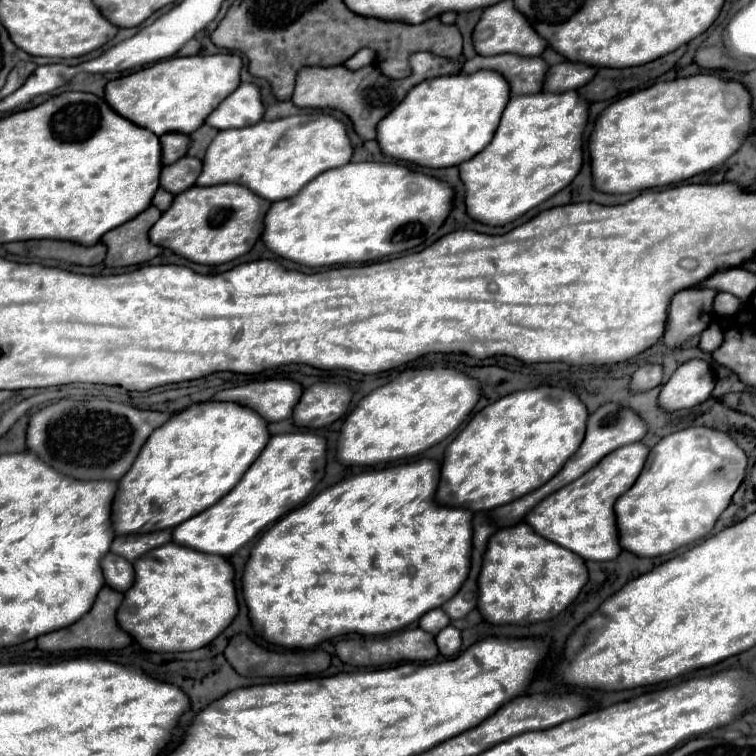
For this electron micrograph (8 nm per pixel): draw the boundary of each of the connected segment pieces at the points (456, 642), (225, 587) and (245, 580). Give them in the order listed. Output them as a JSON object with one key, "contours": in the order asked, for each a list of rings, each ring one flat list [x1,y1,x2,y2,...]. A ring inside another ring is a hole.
{"contours":[[[448,625,446,629,442,629,438,635,436,635,436,643,440,647,440,653,444,657,454,657,458,651,460,651,460,645,462,645,462,637,460,637,460,631,452,625]],[[176,543,162,545,134,563,134,583,116,611,122,631,152,653,194,651,212,643,236,617,234,569,226,557,206,555]],[[420,459,418,463,392,463,386,469,374,469,364,471,360,475,348,477,324,491,320,491,316,497,312,497,302,507,290,511,286,517,276,521,268,531,262,533,258,539,258,545,254,545,242,573,242,595,248,607,250,625,264,641,288,649,310,649,322,641,328,641,332,637,348,635,348,633,360,633,360,635,384,635,392,633,396,629,408,627,410,623,418,621,424,613,430,609,440,607,446,603,468,577,470,571,470,551,472,551,472,511,466,509,454,509,454,507,442,507,434,501,436,485,440,477,440,467,436,461]]]}

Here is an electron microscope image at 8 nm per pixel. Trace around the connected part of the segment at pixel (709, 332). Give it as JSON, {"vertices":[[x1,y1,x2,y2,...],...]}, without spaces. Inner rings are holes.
{"vertices":[[712,323,712,325,700,335,698,347,700,347,702,351,706,351,706,353,712,353,714,349,718,349,720,343,722,343,722,329,720,329,716,323]]}

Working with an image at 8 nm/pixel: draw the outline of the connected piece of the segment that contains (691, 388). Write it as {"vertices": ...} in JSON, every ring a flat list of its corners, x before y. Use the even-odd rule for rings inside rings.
{"vertices":[[692,359,680,365,658,395,658,407,664,411,690,409,704,403,714,389,714,377,710,365,700,359]]}

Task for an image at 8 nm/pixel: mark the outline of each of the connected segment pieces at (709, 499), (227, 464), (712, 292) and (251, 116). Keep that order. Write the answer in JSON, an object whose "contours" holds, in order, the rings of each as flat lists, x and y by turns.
{"contours":[[[688,427,660,439,636,483,614,505,618,543,638,557,658,557,706,537,740,487,746,465,746,453,728,433]],[[196,403,184,409,182,413,174,415,148,437,130,471,118,481,118,491,112,501,114,535,120,537,174,529,186,519,212,507,242,479,242,475,258,457,268,439,270,435,266,429,266,421,262,421,258,413,238,403]],[[706,287,676,293,670,305,664,345,676,349,694,335,700,335,700,327,706,327,708,305,714,303,714,297,718,293,720,293,718,289,706,289]],[[242,83,210,117,206,117,206,125,216,129,230,127,248,127,256,125,264,117,264,105,260,101,260,89,254,83]]]}

